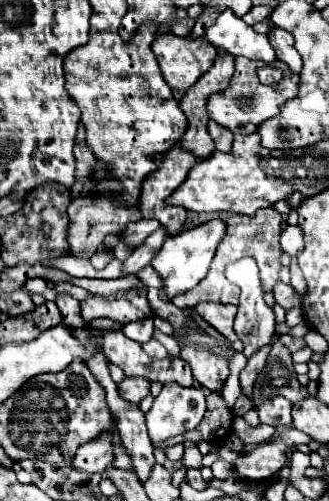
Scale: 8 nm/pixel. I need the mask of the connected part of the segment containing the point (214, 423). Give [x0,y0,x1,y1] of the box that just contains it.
[159,393,233,447]

